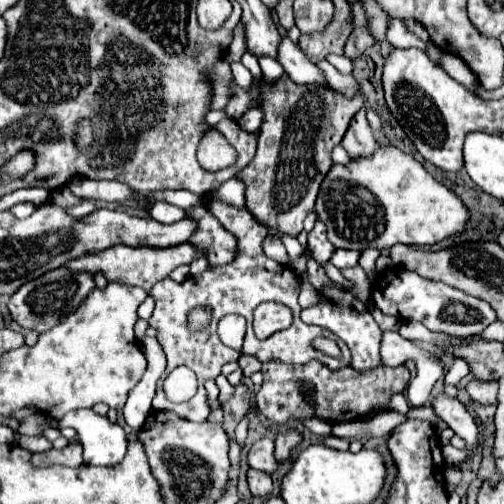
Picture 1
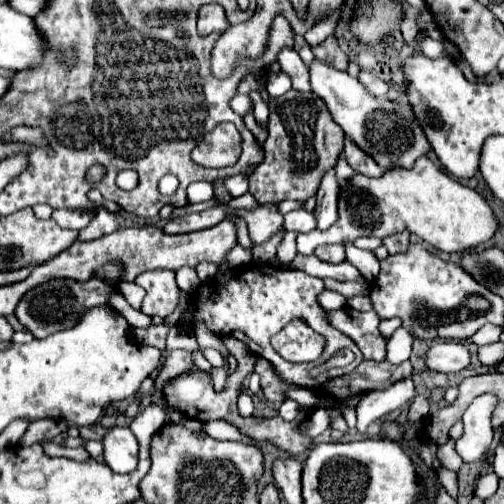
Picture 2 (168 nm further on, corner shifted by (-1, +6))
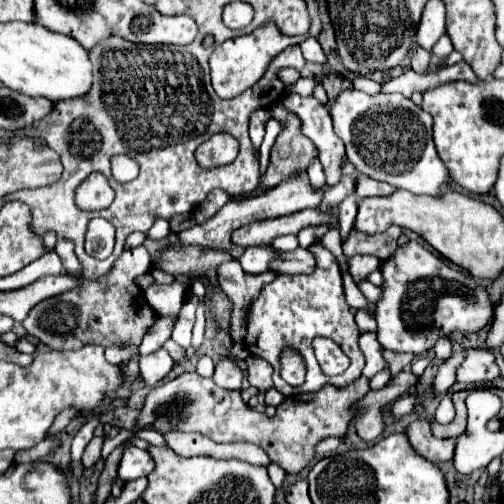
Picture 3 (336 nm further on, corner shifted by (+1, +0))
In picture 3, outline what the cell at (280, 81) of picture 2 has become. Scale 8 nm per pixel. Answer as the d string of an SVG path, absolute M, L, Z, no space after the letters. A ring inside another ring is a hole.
M301 77L301 79L297 81L297 85L287 87L287 91L295 91L295 93L299 93L299 95L311 95L313 89L315 89L315 85L317 85L315 79L305 79L305 77Z

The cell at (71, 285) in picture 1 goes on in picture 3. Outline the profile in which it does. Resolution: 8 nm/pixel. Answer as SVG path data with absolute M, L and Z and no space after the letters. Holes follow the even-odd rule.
M143 245L123 251L117 259L117 269L107 271L107 275L101 275L101 279L83 277L77 287L37 303L23 321L23 327L29 335L57 351L77 351L85 345L139 347L141 339L157 319L155 311L145 301L141 287L135 283L139 275L151 271L149 263L153 263L153 257Z

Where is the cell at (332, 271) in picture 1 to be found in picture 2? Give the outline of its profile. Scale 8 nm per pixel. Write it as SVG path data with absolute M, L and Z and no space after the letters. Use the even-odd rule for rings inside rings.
M419 157L411 169L385 169L383 177L363 177L355 173L341 183L337 211L339 219L331 229L297 235L299 253L313 255L321 245L343 245L345 241L355 241L363 235L383 239L401 233L403 229L421 237L425 243L451 253L485 243L497 231L497 219L487 201L477 191L451 179L427 157Z

